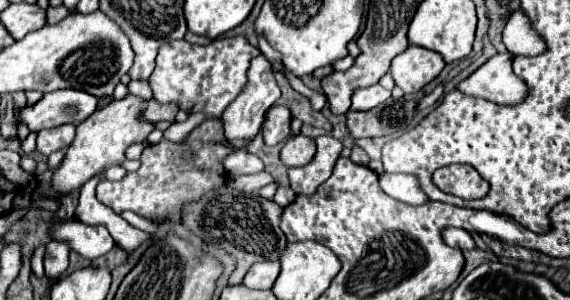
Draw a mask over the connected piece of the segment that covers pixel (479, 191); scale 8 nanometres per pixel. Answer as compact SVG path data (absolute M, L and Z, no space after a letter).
M447 165L439 168L433 173L432 180L441 191L461 199L481 199L489 191L489 183L471 165Z

